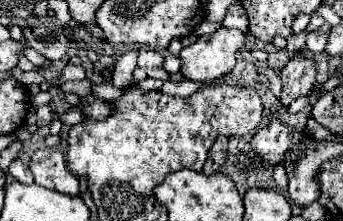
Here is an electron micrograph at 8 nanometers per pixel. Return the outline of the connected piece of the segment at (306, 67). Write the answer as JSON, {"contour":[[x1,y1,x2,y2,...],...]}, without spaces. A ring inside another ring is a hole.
{"contour":[[295,54,279,76,283,82,283,92,281,92,279,102,283,108,287,108,293,100,307,96,311,92,315,76,317,76,315,60,305,58,301,54]]}

